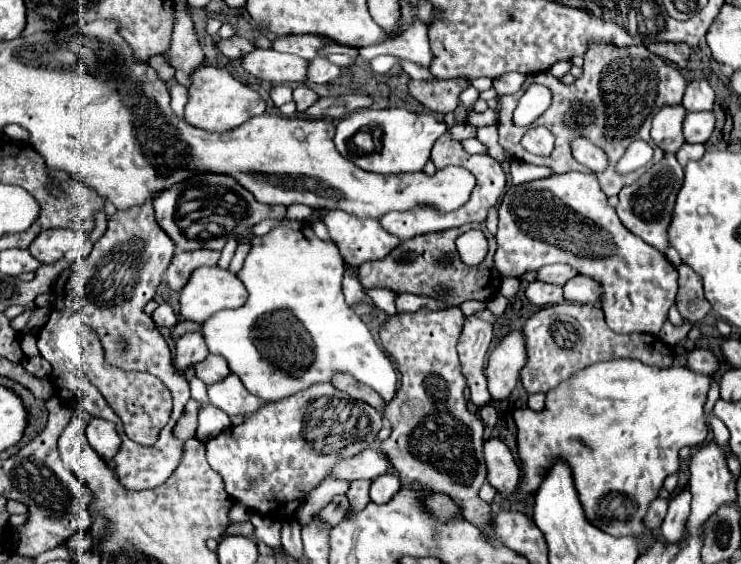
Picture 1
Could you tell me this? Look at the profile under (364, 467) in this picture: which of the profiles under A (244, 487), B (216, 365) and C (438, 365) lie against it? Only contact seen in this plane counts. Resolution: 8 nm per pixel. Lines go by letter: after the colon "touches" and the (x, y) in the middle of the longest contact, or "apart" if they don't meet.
A: touches (348, 458)
B: apart
C: touches (385, 455)

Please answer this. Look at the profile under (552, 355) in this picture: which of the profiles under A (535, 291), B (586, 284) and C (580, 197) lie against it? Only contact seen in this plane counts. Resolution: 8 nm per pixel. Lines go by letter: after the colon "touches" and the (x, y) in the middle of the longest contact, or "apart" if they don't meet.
A: touches (553, 304)
B: touches (583, 303)
C: touches (621, 333)

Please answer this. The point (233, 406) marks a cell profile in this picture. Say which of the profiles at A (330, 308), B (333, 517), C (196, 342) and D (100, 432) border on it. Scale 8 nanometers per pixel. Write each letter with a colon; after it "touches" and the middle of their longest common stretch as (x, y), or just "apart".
A: touches (247, 389)
B: apart
C: apart
D: apart

